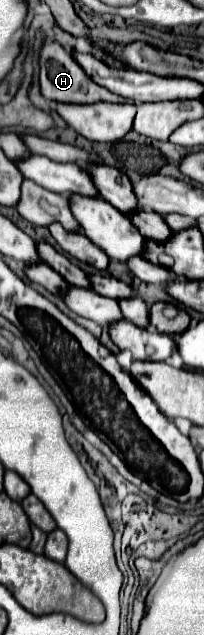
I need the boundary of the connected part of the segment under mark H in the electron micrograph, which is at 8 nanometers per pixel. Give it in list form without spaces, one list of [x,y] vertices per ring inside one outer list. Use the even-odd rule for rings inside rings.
[[[58,42],[44,44],[40,52],[40,88],[46,100],[60,102],[60,104],[96,104],[96,102],[110,102],[110,104],[136,104],[130,98],[122,98],[118,94],[112,94],[104,86],[92,82],[86,72],[80,68],[80,64],[72,58],[68,50],[64,50]]]

